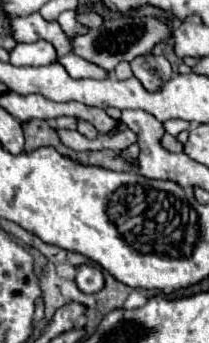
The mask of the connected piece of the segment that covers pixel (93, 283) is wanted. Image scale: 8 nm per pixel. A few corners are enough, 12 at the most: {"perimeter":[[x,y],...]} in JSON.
{"perimeter":[[77,266],[75,282],[85,294],[105,284],[97,266]]}

